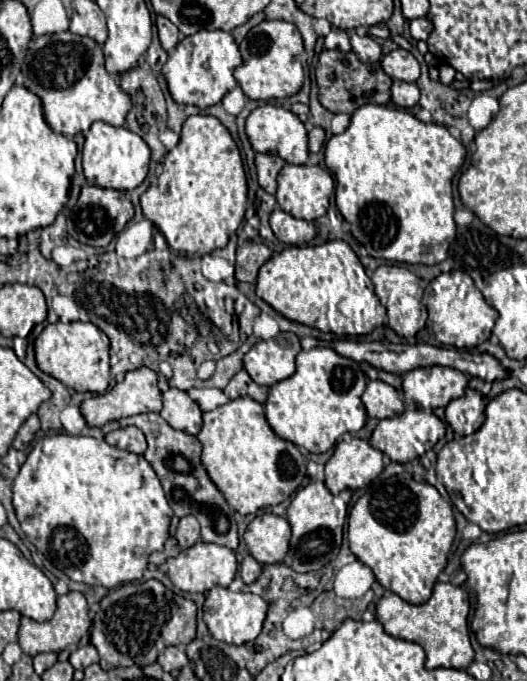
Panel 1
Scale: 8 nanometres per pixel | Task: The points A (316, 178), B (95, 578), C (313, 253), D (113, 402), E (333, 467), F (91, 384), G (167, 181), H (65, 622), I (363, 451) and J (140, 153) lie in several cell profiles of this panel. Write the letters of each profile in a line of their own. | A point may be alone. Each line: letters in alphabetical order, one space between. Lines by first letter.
A
B
C
D
E I
F
G
H
J

